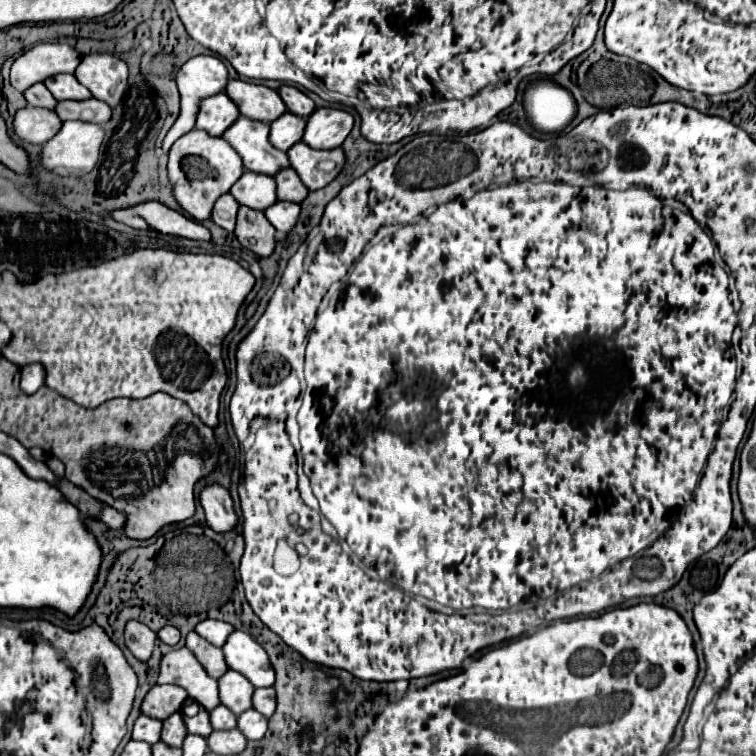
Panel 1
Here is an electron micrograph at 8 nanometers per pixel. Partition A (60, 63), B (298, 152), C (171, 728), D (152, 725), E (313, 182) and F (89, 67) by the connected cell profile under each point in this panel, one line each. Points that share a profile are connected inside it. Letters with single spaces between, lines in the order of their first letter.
A
B E
C
D
F

